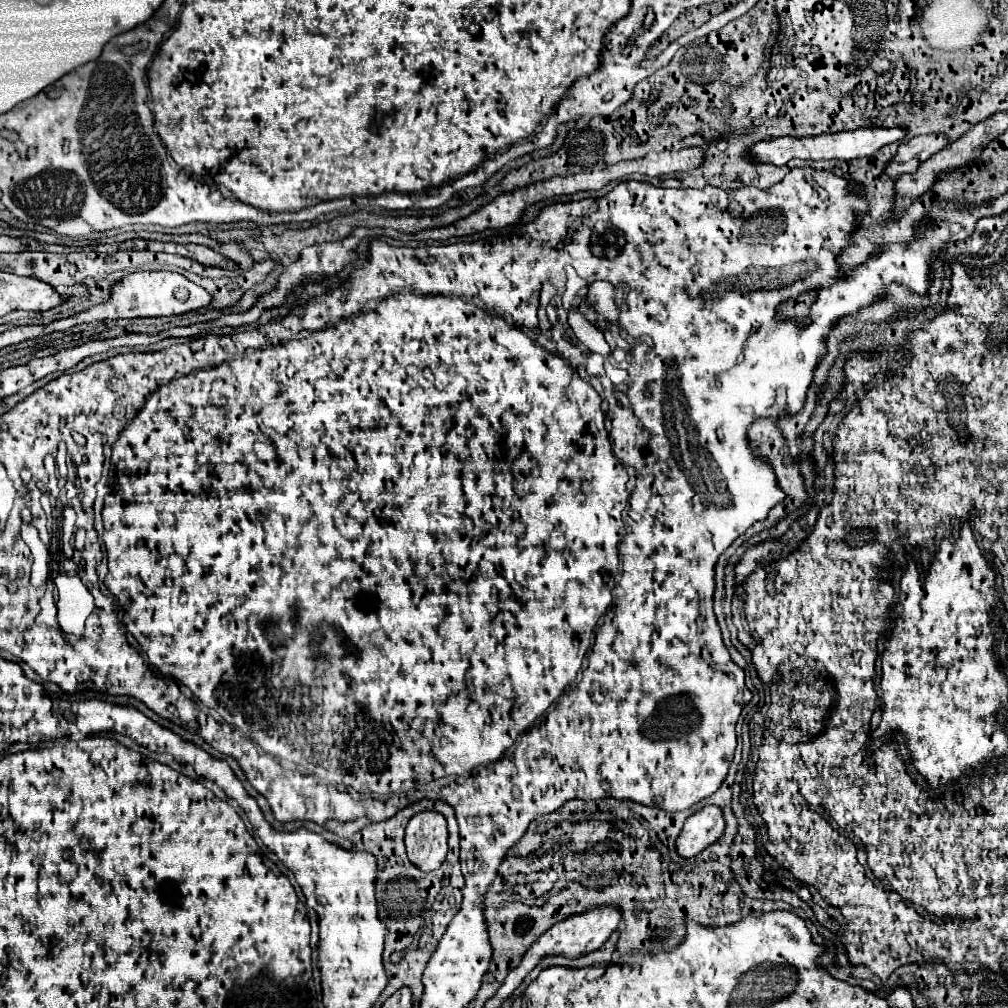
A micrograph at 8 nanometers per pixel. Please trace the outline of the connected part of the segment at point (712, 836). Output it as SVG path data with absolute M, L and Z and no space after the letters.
M715 805L703 807L701 811L693 813L685 821L675 841L679 857L689 859L689 857L699 855L705 847L713 845L717 837L721 837L723 829L725 829L725 819L721 817L721 809L717 809Z

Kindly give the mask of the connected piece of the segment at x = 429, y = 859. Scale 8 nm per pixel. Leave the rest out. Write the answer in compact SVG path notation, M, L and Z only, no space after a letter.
M433 811L417 813L405 829L405 847L409 861L421 871L435 871L445 861L447 825L445 817Z

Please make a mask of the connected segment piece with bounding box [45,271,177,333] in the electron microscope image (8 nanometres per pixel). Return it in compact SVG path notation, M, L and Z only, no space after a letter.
M137 271L125 275L121 281L117 281L111 287L109 299L93 305L69 319L53 321L45 325L45 333L53 331L65 331L79 323L91 323L91 321L103 321L103 319L123 319L123 317L169 317L177 315L177 275L170 271Z

